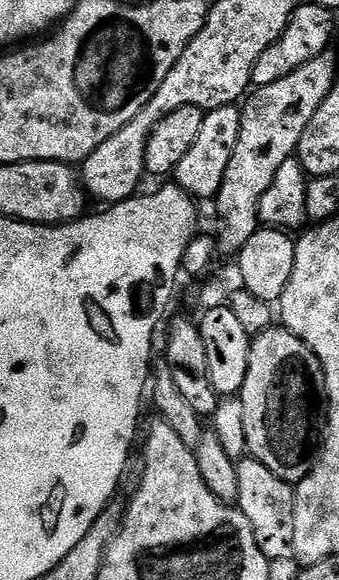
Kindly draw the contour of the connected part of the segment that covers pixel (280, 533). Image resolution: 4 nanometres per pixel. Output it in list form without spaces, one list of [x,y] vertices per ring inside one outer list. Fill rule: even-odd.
[[[247,456],[237,465],[237,509],[249,520],[249,528],[253,528],[253,540],[257,540],[257,548],[267,561],[278,564],[288,558],[294,559],[293,548],[293,508],[295,507],[295,486],[281,480],[277,472],[269,472],[265,464]]]

